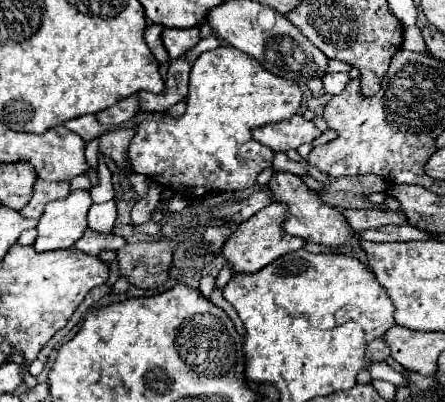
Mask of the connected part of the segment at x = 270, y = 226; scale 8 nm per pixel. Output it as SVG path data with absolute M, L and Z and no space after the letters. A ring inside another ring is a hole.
M271 203L265 209L261 209L259 213L255 213L249 221L237 225L237 229L233 231L233 235L223 243L221 247L221 257L225 259L225 263L231 267L231 271L237 273L257 273L261 271L265 265L273 263L275 259L279 259L281 255L287 255L291 251L297 251L303 247L303 239L287 235L281 227L281 219L285 217L287 209L281 203Z

